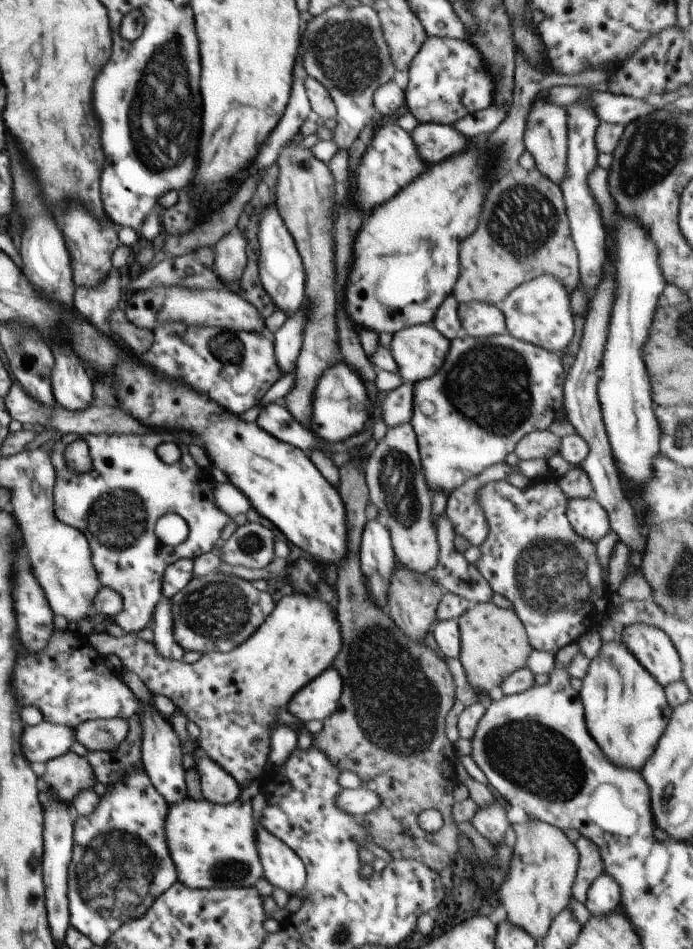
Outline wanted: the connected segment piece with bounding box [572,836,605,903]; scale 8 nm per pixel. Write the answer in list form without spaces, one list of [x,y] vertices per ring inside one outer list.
[[[580,836],[575,846],[579,853],[579,864],[572,886],[572,896],[576,901],[584,903],[590,884],[605,873],[605,870],[600,852],[592,840]]]

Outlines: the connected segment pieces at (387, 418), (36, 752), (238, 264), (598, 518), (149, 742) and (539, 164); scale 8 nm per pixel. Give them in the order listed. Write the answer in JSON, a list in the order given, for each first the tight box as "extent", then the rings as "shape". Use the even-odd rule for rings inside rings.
[{"extent":[382,383,414,427],"shape":[[[403,383],[388,392],[382,400],[382,419],[388,427],[412,421],[414,412],[414,385]]]},{"extent":[22,721,76,768],"shape":[[[42,721],[36,726],[24,726],[24,732],[22,732],[22,754],[26,756],[28,762],[32,762],[32,764],[36,762],[38,768],[40,768],[48,761],[67,754],[75,742],[76,730],[74,728]]]},{"extent":[212,234,248,284],"shape":[[[228,234],[218,240],[212,250],[215,252],[215,274],[224,282],[230,284],[234,280],[242,279],[247,264],[248,240],[240,234]]]},{"extent":[566,498,611,544],"shape":[[[590,498],[570,499],[566,517],[578,536],[596,544],[611,530],[606,510]]]},{"extent":[140,704,188,806],"shape":[[[142,704],[140,709],[140,724],[142,724],[141,762],[146,774],[150,778],[156,791],[169,806],[180,804],[186,800],[188,786],[186,785],[186,770],[182,764],[184,750],[168,717],[164,716],[157,708]]]},{"extent":[524,102,568,184],"shape":[[[548,102],[546,104],[533,103],[532,112],[530,112],[528,124],[526,124],[526,134],[524,134],[526,148],[534,156],[536,168],[556,184],[560,184],[566,178],[566,154],[568,154],[568,128],[566,128],[568,122],[566,122],[566,118],[568,116],[566,116],[564,108],[558,108]]]}]

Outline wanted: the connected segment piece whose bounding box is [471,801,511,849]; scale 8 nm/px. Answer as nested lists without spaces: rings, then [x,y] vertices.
[[[497,801],[490,806],[484,806],[484,808],[478,807],[478,812],[471,824],[496,849],[504,844],[506,832],[510,830],[511,826],[507,812]]]

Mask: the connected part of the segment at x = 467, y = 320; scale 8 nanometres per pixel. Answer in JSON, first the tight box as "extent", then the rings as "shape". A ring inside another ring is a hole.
{"extent":[458,302,507,339],"shape":[[[470,302],[460,303],[458,316],[463,327],[463,334],[482,339],[507,332],[502,312],[496,305]]]}

